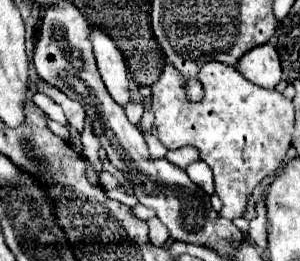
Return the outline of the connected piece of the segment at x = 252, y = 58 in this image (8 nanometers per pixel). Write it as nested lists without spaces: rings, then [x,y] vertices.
[[[264,43],[260,47],[254,47],[248,51],[236,65],[236,69],[252,83],[264,87],[264,89],[274,89],[280,79],[282,79],[282,65],[280,65],[280,55],[274,45]]]

